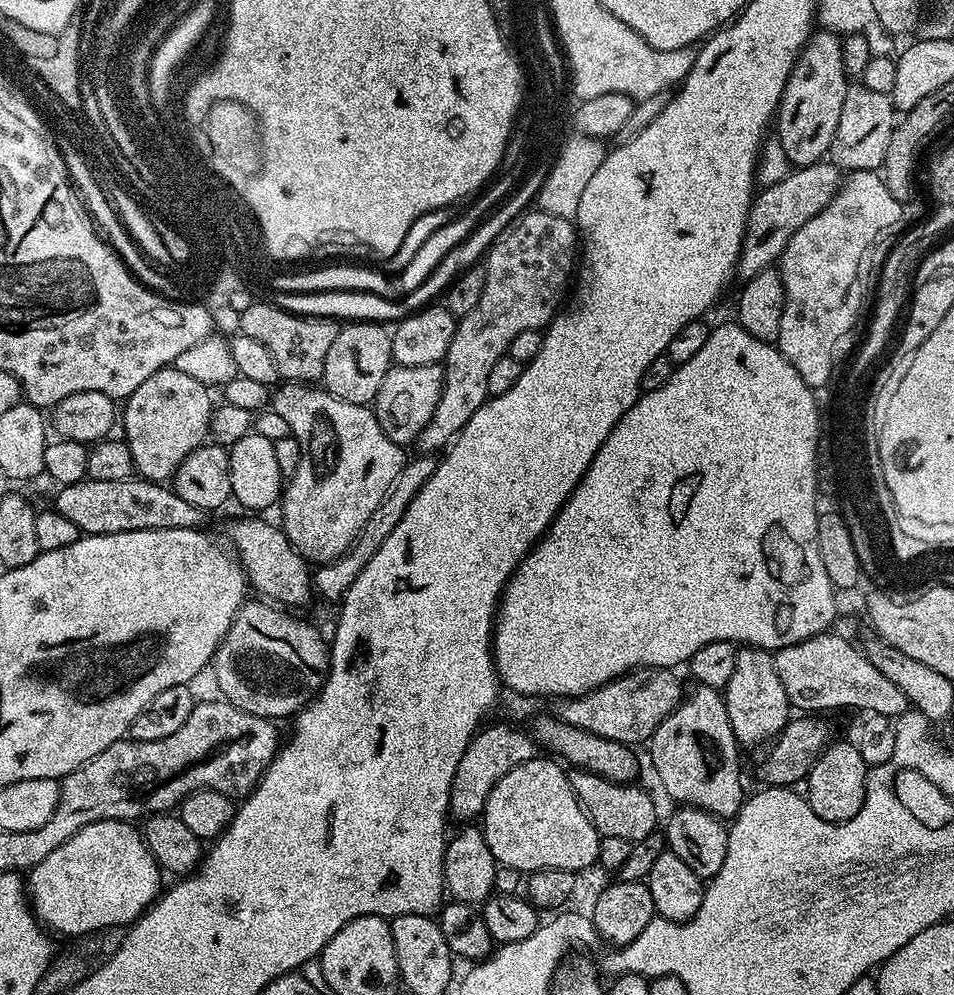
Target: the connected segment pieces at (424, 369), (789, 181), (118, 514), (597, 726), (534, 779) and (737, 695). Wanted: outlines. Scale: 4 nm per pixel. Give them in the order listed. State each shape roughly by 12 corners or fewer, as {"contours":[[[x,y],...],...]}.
{"contours":[[[388,369],[374,401],[395,444],[408,446],[430,422],[444,373]],[[817,162],[755,193],[738,272],[773,267],[840,189]],[[167,483],[65,484],[56,512],[90,536],[203,529]],[[638,668],[554,715],[637,746],[680,705],[670,668]],[[555,759],[514,766],[482,813],[497,865],[580,874],[601,835]],[[741,647],[722,695],[736,742],[771,741],[790,705],[769,649]]]}

